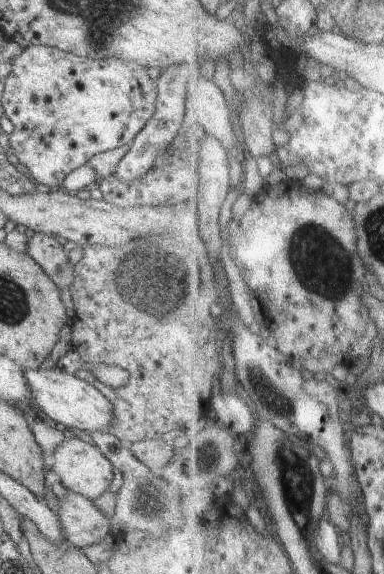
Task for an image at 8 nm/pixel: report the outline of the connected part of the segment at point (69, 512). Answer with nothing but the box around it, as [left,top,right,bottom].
[58,490,112,548]

